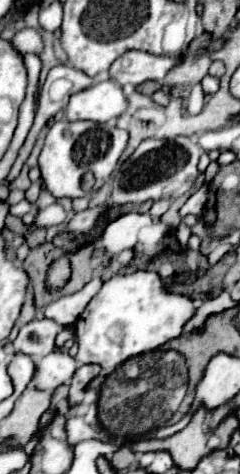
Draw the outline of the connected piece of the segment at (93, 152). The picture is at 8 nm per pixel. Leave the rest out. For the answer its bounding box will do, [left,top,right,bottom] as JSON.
[39,120,129,198]

